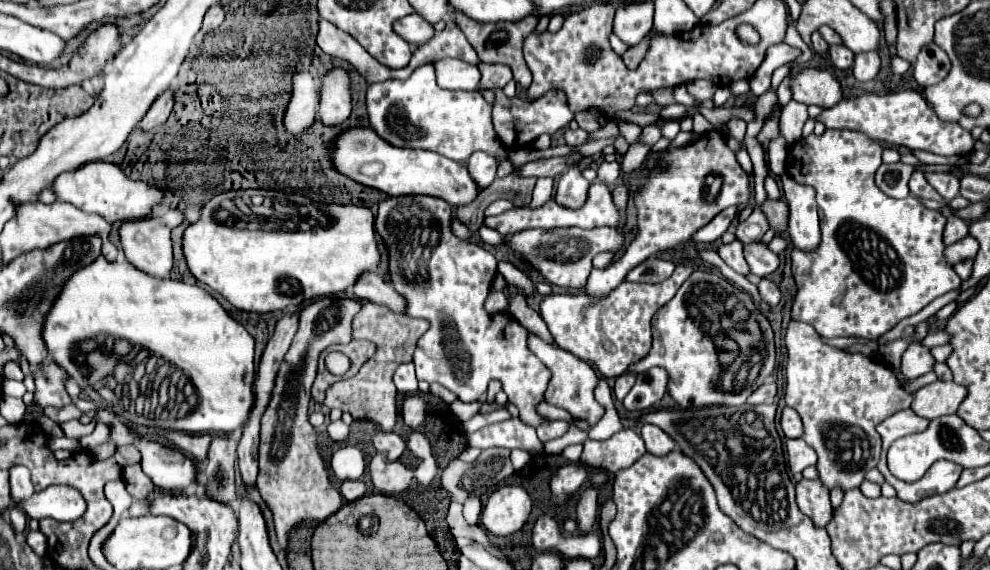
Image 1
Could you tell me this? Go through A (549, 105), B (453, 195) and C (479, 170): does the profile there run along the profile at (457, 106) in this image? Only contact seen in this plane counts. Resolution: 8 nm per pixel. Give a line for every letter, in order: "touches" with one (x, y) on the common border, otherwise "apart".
A: touches (495, 131)
B: touches (414, 148)
C: touches (485, 151)

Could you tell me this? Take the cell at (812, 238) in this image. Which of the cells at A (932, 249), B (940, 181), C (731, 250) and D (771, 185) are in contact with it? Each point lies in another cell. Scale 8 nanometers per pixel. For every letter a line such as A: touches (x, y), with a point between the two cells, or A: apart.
A: touches (816, 210)
B: apart
C: apart
D: touches (781, 190)

